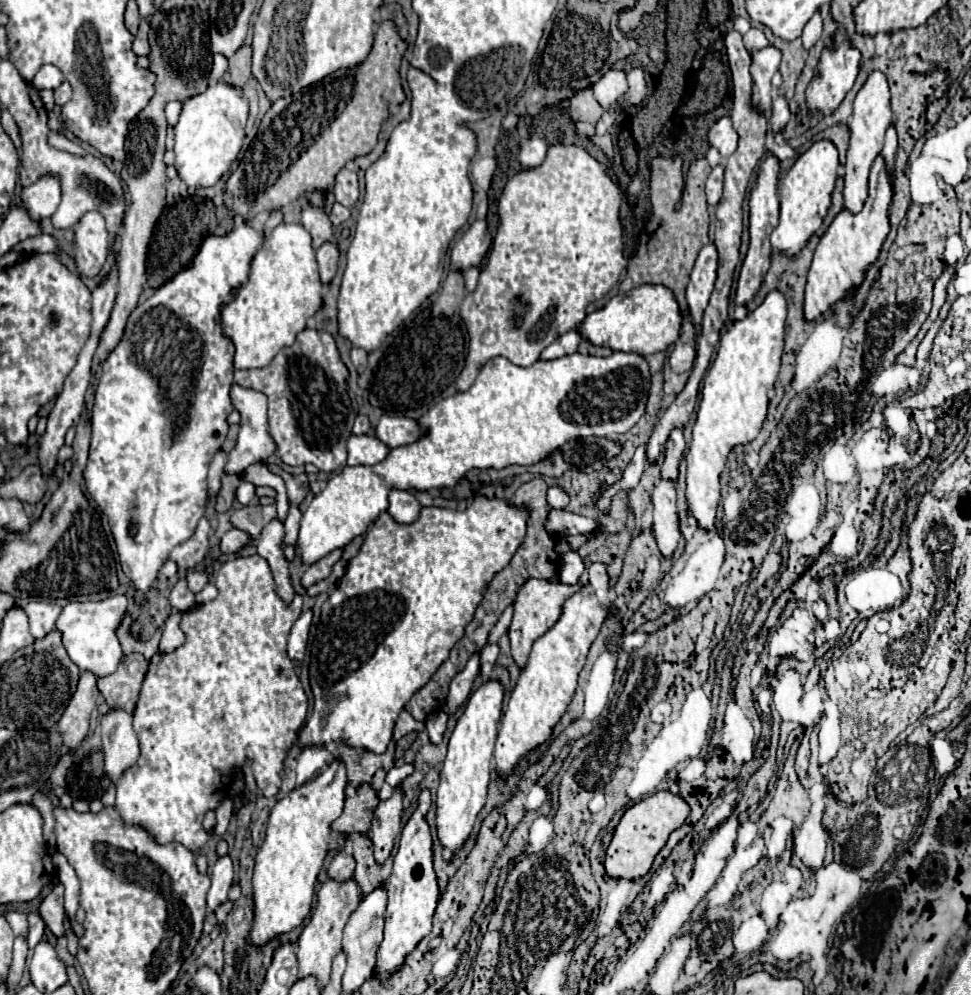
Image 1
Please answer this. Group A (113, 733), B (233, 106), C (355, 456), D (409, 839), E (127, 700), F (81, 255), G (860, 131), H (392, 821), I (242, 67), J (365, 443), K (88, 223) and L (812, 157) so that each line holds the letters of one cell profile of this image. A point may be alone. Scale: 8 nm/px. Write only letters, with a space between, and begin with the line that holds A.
A
B
C J
D
E
F K
G
H
I
L

